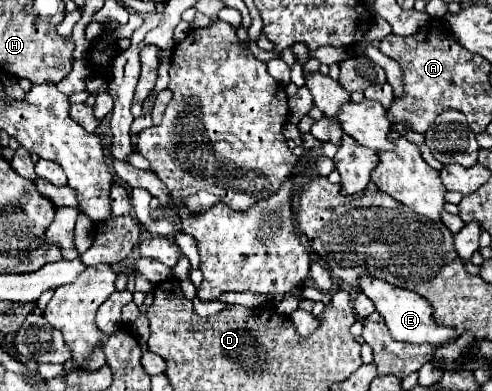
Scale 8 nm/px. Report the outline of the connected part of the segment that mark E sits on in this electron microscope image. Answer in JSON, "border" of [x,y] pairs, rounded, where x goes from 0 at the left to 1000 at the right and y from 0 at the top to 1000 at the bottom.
{"border":[[[744,701],[732,706],[728,737],[760,772],[764,793],[776,803],[780,829],[793,844],[801,870],[837,875],[837,880],[870,875],[870,880],[890,880],[890,885],[902,885],[902,880],[915,880],[927,870],[927,854],[919,839],[898,839],[898,834],[882,829],[874,777],[866,777],[866,767],[858,767],[858,757],[841,752],[837,742],[817,742],[809,731],[789,726],[785,716],[768,716],[768,711],[756,711]]]}

